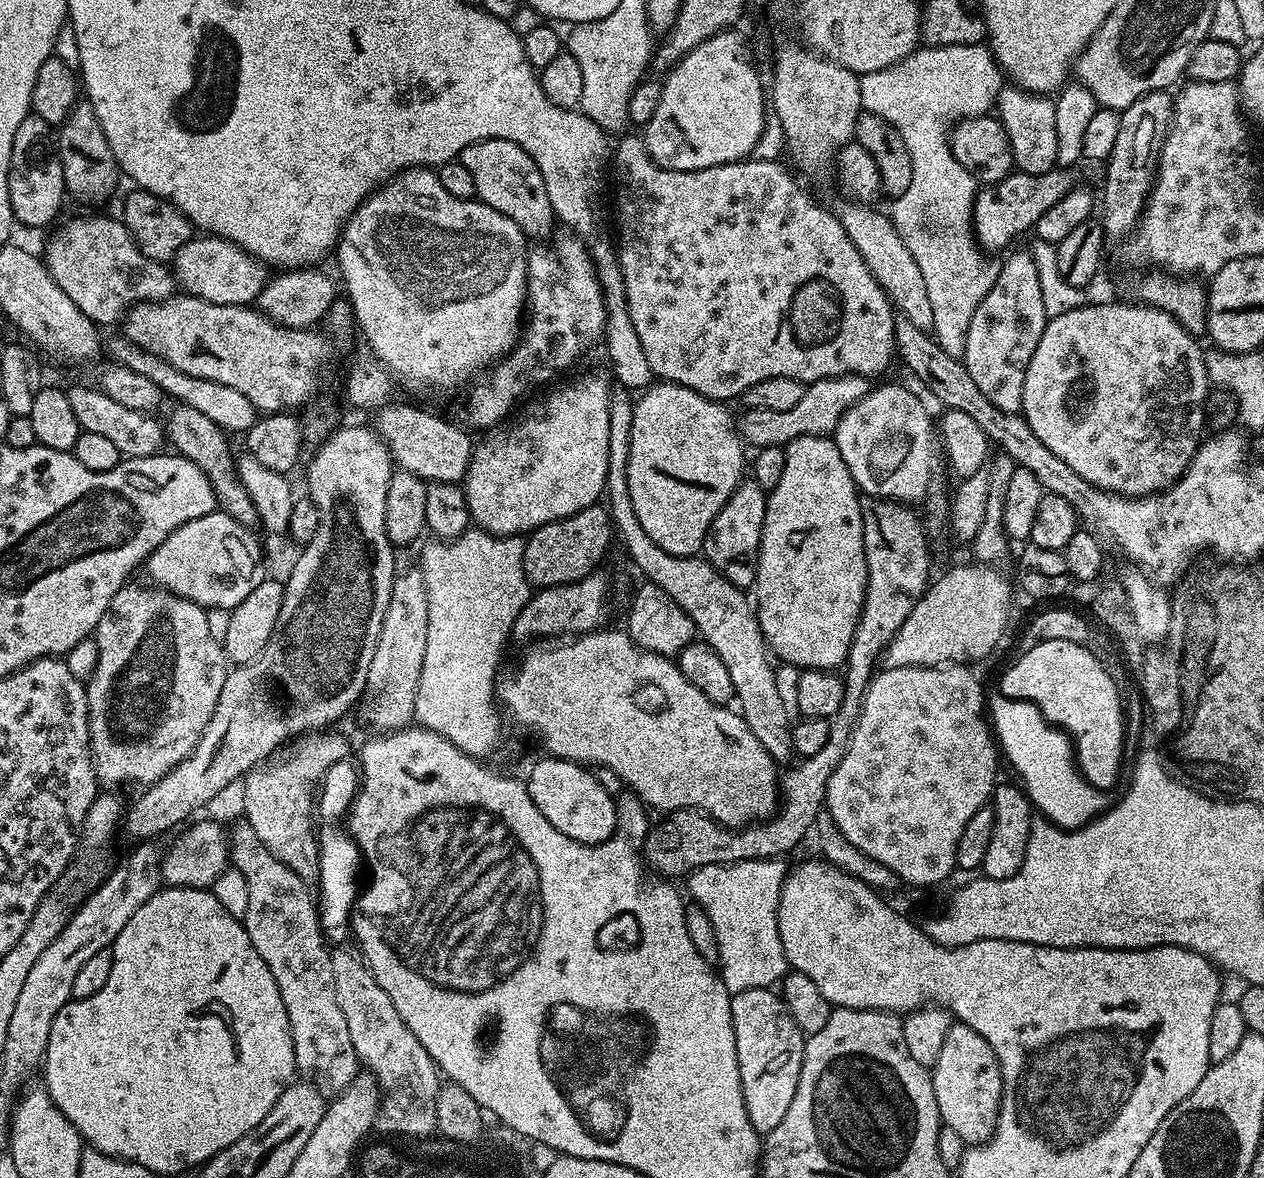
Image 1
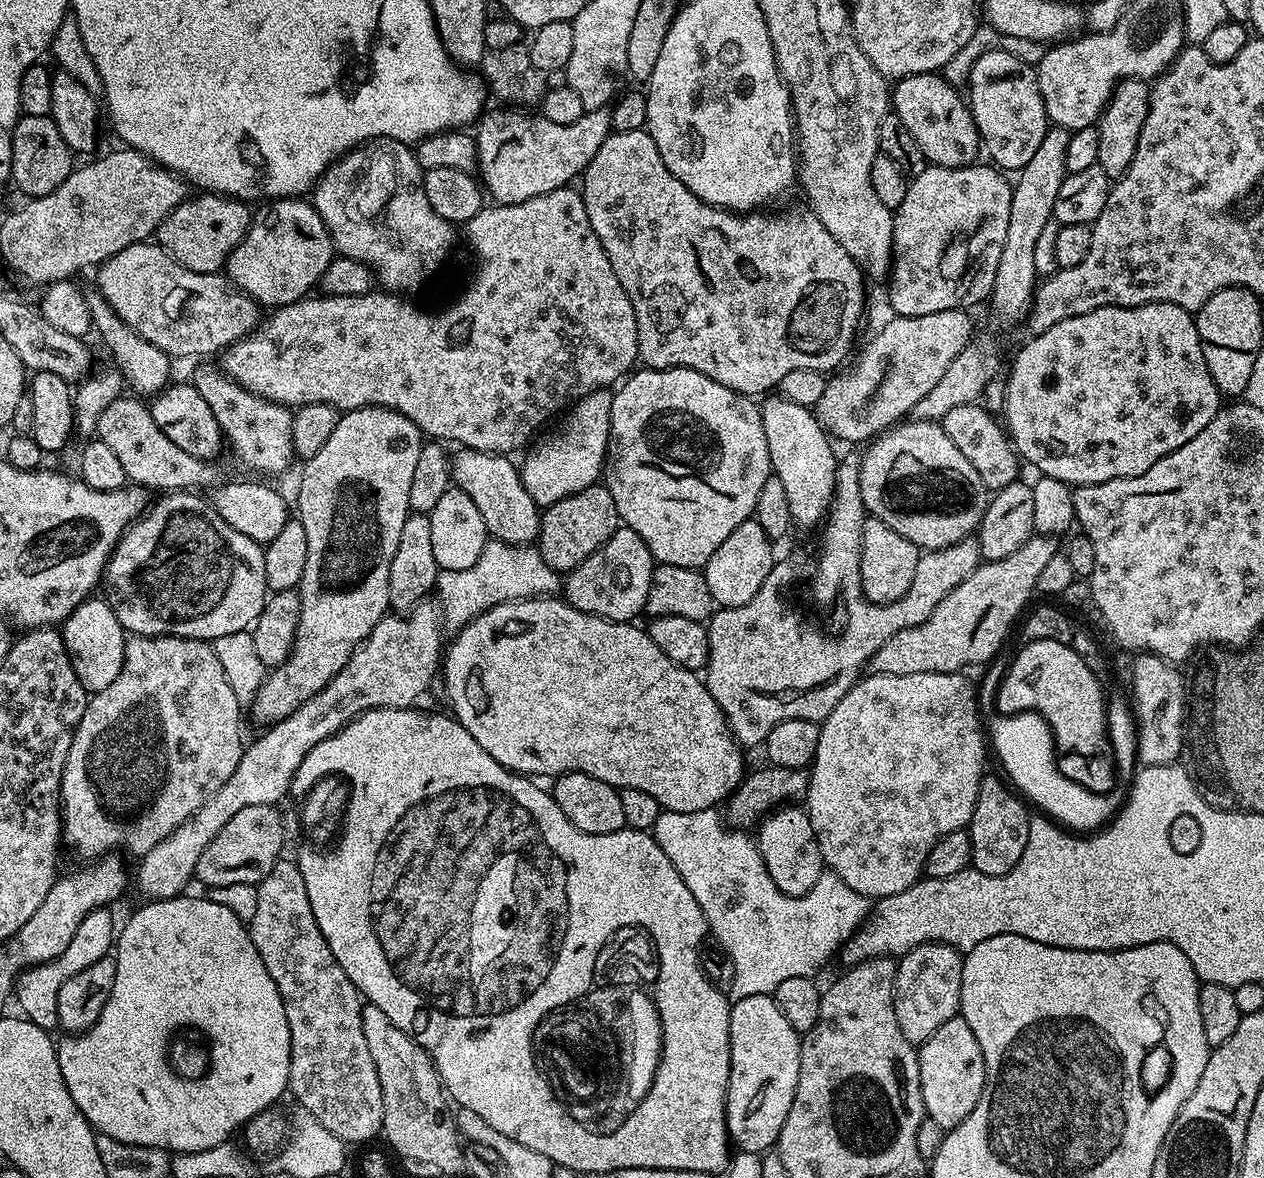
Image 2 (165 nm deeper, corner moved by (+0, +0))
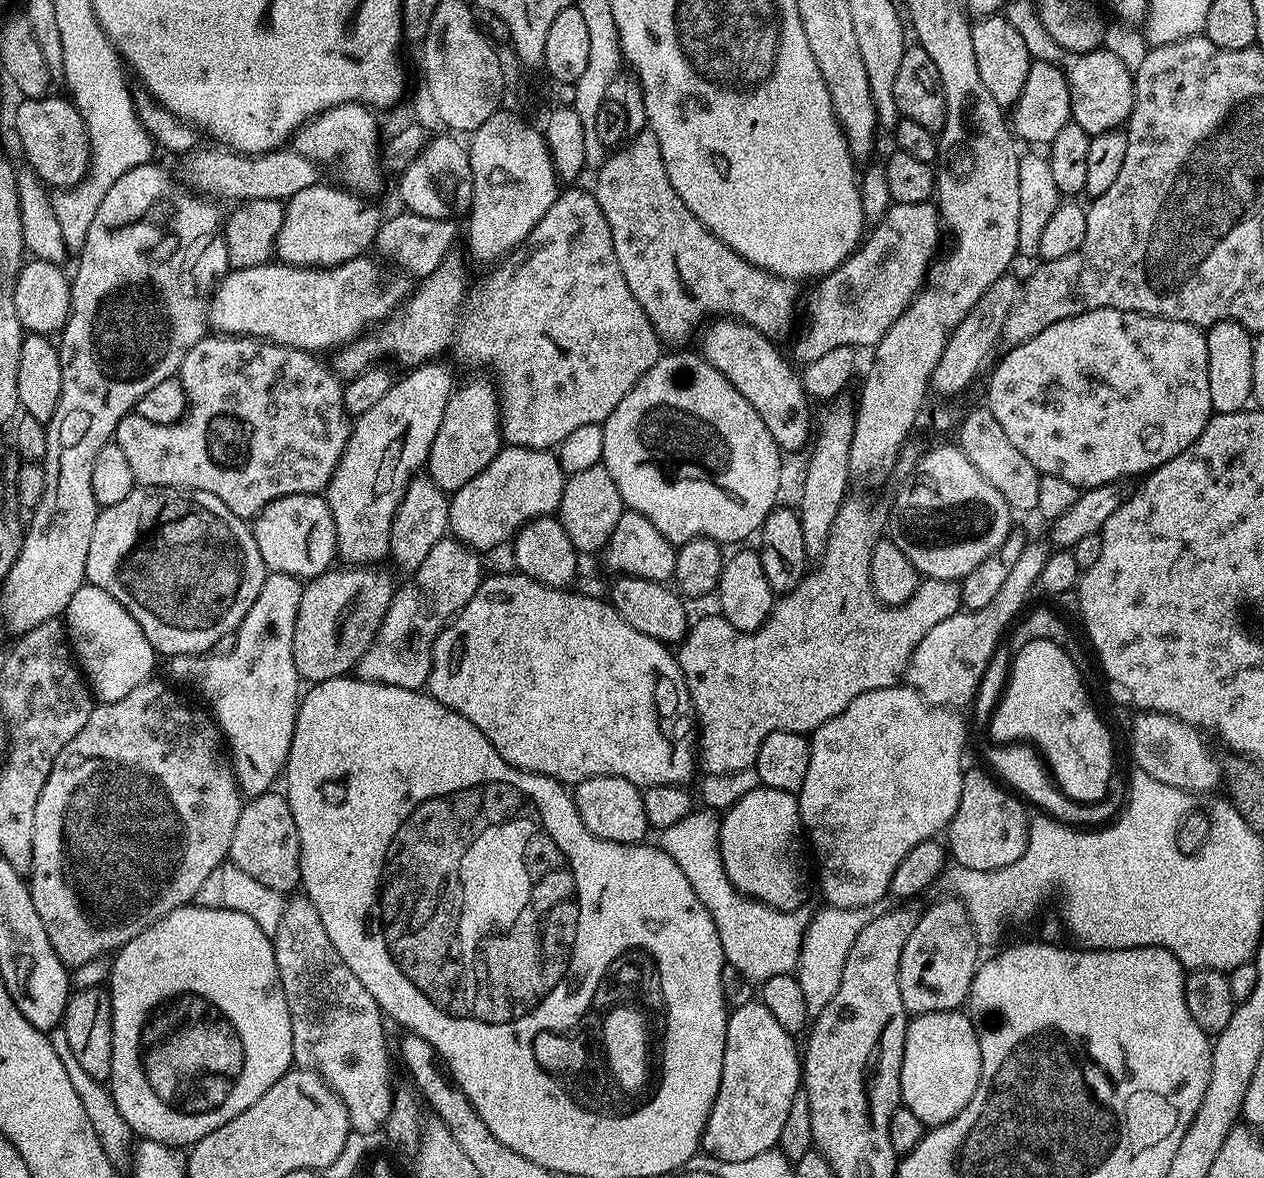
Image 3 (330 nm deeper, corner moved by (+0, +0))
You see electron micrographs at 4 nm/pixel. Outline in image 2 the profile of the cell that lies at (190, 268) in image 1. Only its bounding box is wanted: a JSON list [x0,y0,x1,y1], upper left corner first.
[226,198,334,310]

